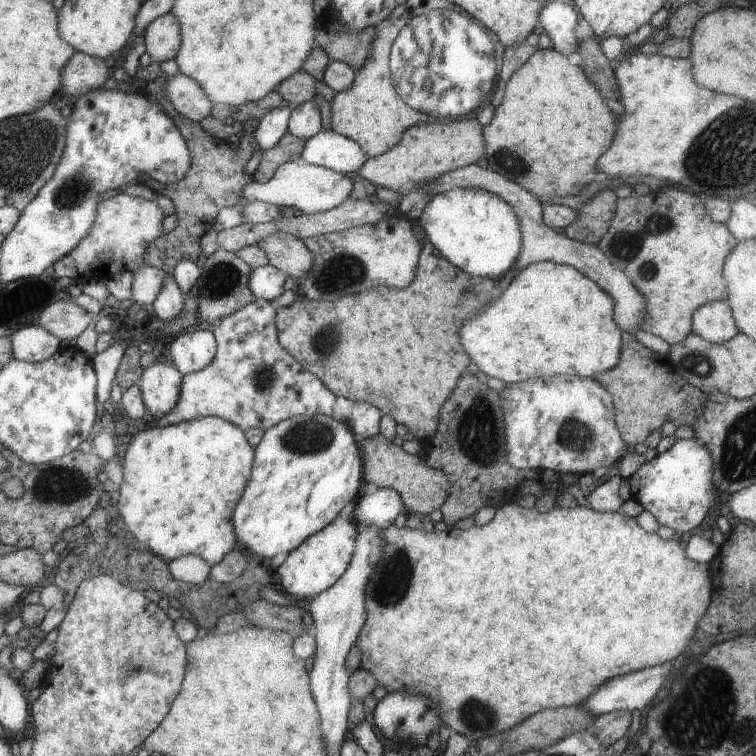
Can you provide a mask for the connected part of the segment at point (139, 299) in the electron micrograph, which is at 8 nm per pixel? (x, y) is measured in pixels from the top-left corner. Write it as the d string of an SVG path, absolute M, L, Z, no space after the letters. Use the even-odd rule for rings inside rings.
M145 266L133 271L132 278L132 297L137 304L153 304L162 290L164 278L167 274L154 268L154 266Z

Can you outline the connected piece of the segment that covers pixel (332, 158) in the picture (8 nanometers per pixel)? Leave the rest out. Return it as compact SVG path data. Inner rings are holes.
M329 129L312 136L299 159L302 163L327 167L344 175L357 172L366 160L368 156L356 142Z

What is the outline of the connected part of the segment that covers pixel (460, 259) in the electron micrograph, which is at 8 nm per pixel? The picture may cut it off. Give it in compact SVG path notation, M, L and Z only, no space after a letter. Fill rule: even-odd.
M452 188L444 193L437 193L427 203L417 223L419 223L430 244L443 258L452 262L457 268L475 276L498 278L512 268L522 251L521 223L510 203L489 191L474 188Z

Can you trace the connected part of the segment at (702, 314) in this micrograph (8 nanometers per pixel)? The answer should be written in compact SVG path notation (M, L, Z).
M712 301L692 314L692 332L711 343L732 340L740 332L728 301Z

